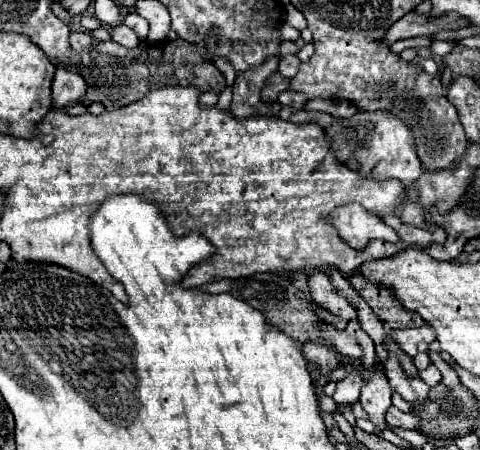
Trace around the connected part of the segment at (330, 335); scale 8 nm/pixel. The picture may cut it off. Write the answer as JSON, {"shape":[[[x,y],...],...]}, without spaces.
{"shape":[[[329,324],[329,328],[325,328],[323,338],[325,338],[329,344],[333,344],[333,348],[335,348],[341,356],[349,356],[349,358],[361,358],[361,356],[363,356],[363,352],[361,352],[363,348],[359,346],[357,338],[353,338],[353,336],[349,336],[349,334],[345,334],[345,332],[337,332],[331,324]]]}

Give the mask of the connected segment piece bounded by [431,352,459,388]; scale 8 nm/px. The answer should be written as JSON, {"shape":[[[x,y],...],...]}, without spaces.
{"shape":[[[437,352],[437,358],[431,358],[431,362],[439,368],[439,372],[443,374],[443,382],[445,382],[445,386],[447,388],[453,388],[453,386],[457,386],[459,384],[459,378],[457,378],[457,372],[441,358],[441,354]]]}

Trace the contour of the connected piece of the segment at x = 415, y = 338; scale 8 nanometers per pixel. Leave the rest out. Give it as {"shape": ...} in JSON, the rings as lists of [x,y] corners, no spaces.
{"shape":[[[421,326],[421,328],[411,328],[411,330],[393,330],[391,332],[393,342],[411,358],[419,352],[427,352],[429,344],[435,340],[433,328]]]}

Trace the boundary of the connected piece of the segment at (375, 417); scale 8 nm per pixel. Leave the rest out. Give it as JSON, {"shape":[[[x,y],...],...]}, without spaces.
{"shape":[[[373,364],[367,370],[371,370],[371,376],[365,378],[367,384],[361,388],[359,402],[375,426],[387,428],[385,412],[391,406],[391,392],[393,390],[389,388],[389,380],[379,364]]]}

